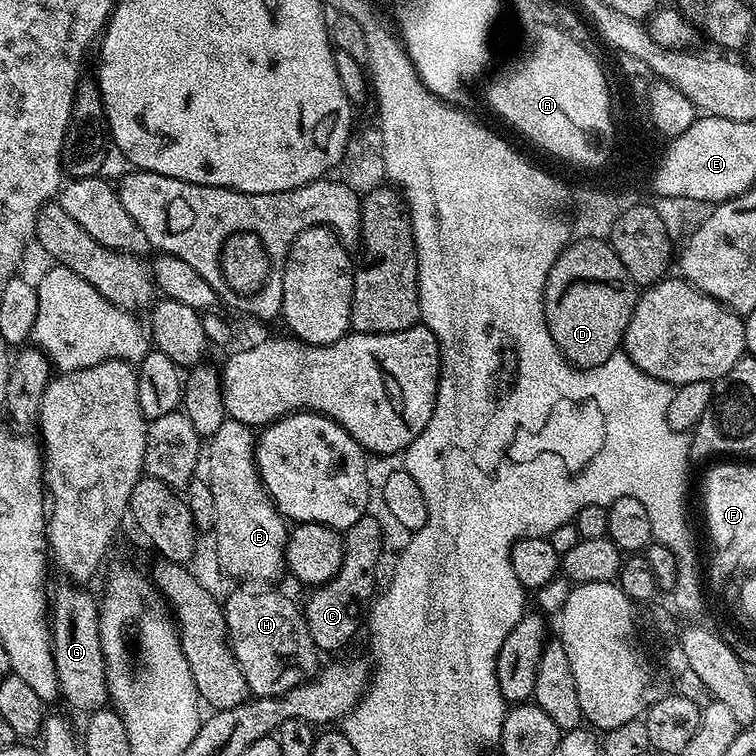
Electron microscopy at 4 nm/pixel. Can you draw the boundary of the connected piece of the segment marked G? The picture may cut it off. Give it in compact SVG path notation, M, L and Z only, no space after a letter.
M63 582L50 596L50 625L54 668L60 683L59 695L74 709L91 714L109 701L105 660L101 648L99 603L83 587Z

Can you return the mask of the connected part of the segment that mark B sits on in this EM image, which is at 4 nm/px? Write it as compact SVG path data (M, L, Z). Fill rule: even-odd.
M227 418L206 448L206 479L214 494L216 560L236 582L276 582L272 580L286 572L284 550L290 528L260 480L252 432L242 421Z

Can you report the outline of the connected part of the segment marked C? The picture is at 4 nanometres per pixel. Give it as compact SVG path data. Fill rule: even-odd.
M365 514L354 522L354 526L343 529L344 553L342 554L342 566L334 578L330 578L326 583L313 587L311 589L312 597L309 598L308 604L303 605L304 617L310 630L310 638L314 638L317 649L321 653L336 652L339 648L344 648L356 636L356 631L361 631L365 623L369 605L377 595L376 588L376 571L380 568L380 555L384 552L384 528L378 521L372 517L372 514Z

